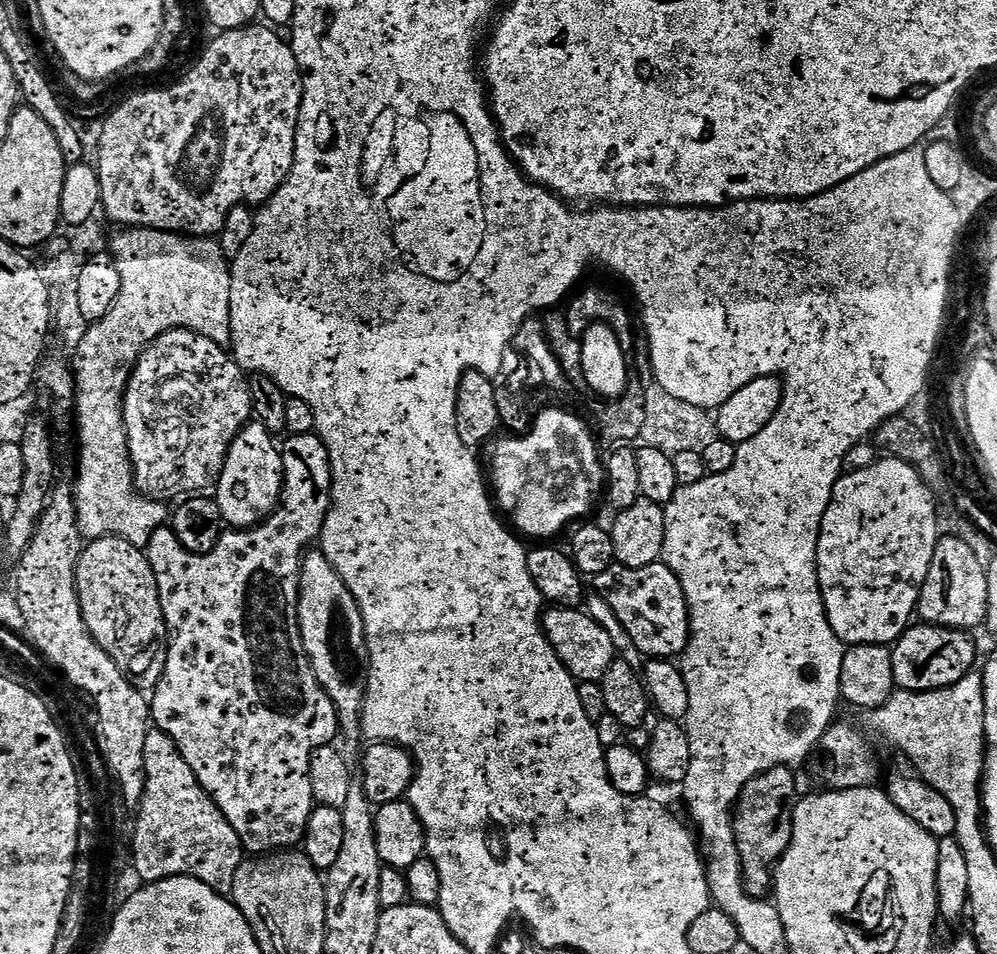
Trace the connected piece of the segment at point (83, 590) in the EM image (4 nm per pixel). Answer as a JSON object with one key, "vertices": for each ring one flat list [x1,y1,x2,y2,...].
{"vertices":[[105,534,100,539,91,541,81,556,77,590,80,592,81,606,84,608,85,622,93,638,109,652,125,672,137,678,154,671,156,667,161,667,166,656,165,645,160,645,166,640,162,593,160,585,156,582,156,570,141,549,117,534]]}

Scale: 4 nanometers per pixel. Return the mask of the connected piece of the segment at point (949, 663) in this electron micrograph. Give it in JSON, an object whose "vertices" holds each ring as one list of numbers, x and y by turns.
{"vertices":[[923,622,909,627,892,648,897,689,906,692,933,692,954,686,977,667,976,644,968,636,971,635,964,630,941,628]]}

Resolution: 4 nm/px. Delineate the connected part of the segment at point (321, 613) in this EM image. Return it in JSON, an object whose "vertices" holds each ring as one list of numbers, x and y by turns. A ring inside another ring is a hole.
{"vertices":[[305,555,303,568,300,570,300,607,296,609,296,618,300,625,300,637,304,639,304,649,308,661,316,675,316,681,324,689,324,693,331,698,339,713,338,720,348,732,359,733,362,728,362,713,366,699,366,688,356,680,351,680,344,673,336,652,332,649,332,612,357,611,356,600,348,591,344,580,336,572,336,565,327,555]]}

